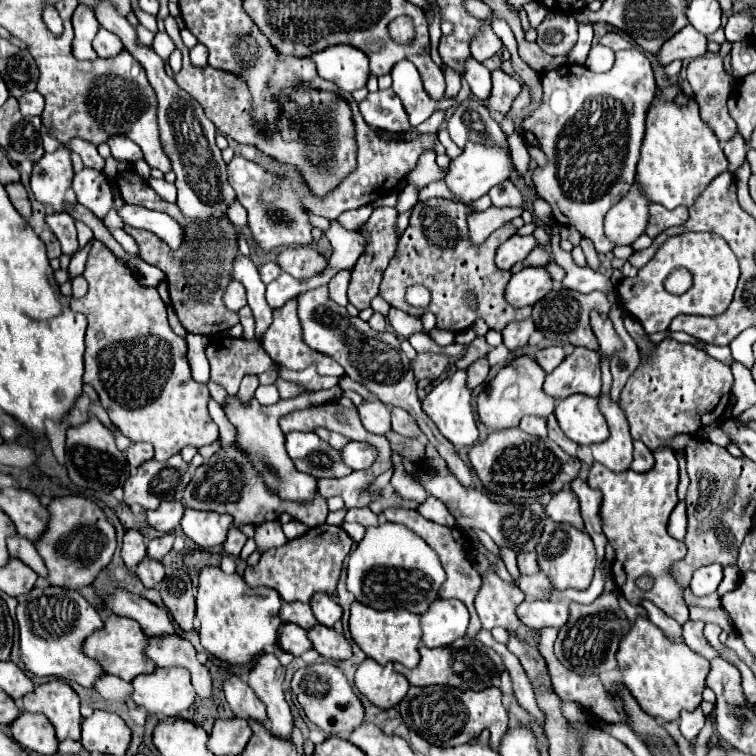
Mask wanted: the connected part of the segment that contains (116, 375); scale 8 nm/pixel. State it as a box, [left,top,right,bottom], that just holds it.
[70,240,218,460]

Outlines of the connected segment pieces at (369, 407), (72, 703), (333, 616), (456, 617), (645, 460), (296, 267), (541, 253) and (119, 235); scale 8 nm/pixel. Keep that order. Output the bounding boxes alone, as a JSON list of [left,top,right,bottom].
[[358,400,390,434],[22,680,80,740],[310,592,342,628],[420,600,468,648],[632,442,654,472],[278,246,326,280],[510,246,552,274],[110,230,140,256]]

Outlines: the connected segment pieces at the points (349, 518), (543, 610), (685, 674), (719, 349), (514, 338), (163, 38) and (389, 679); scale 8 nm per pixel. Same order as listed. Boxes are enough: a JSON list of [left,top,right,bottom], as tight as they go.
[[346,508,380,526],[516,600,568,628],[616,618,708,722],[704,344,734,366],[502,318,536,350],[152,32,174,60],[354,658,410,710]]

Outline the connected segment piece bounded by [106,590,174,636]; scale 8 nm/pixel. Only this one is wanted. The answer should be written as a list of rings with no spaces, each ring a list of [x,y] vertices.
[[[116,590],[112,598],[106,600],[106,606],[118,616],[128,616],[132,620],[138,620],[146,636],[172,636],[174,634],[174,624],[168,612],[142,596],[136,596],[126,590]]]

